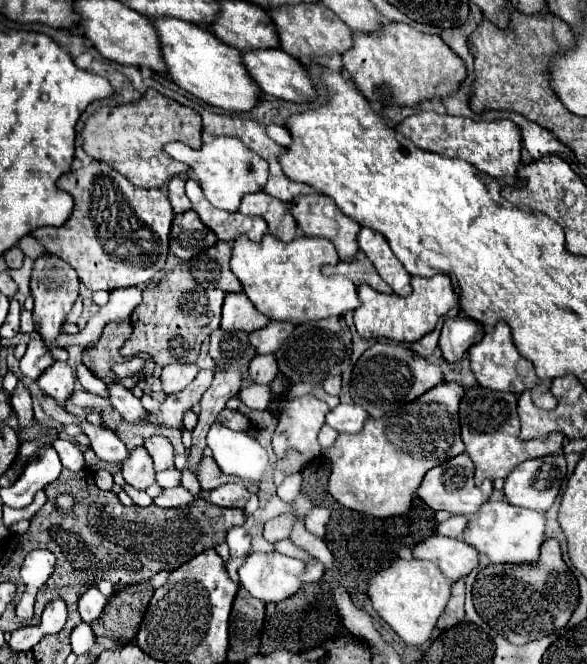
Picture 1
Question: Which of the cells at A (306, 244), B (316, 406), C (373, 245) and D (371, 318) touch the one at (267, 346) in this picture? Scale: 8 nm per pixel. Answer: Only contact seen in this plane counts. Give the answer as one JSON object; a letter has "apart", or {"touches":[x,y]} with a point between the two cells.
{"A":{"touches":[282,320]},"B":"apart","C":"apart","D":"apart"}

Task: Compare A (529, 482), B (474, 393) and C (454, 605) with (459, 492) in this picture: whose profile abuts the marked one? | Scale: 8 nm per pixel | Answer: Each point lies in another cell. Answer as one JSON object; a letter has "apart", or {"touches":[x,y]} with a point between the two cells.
{"A":"apart","B":{"touches":[473,467]},"C":"apart"}

